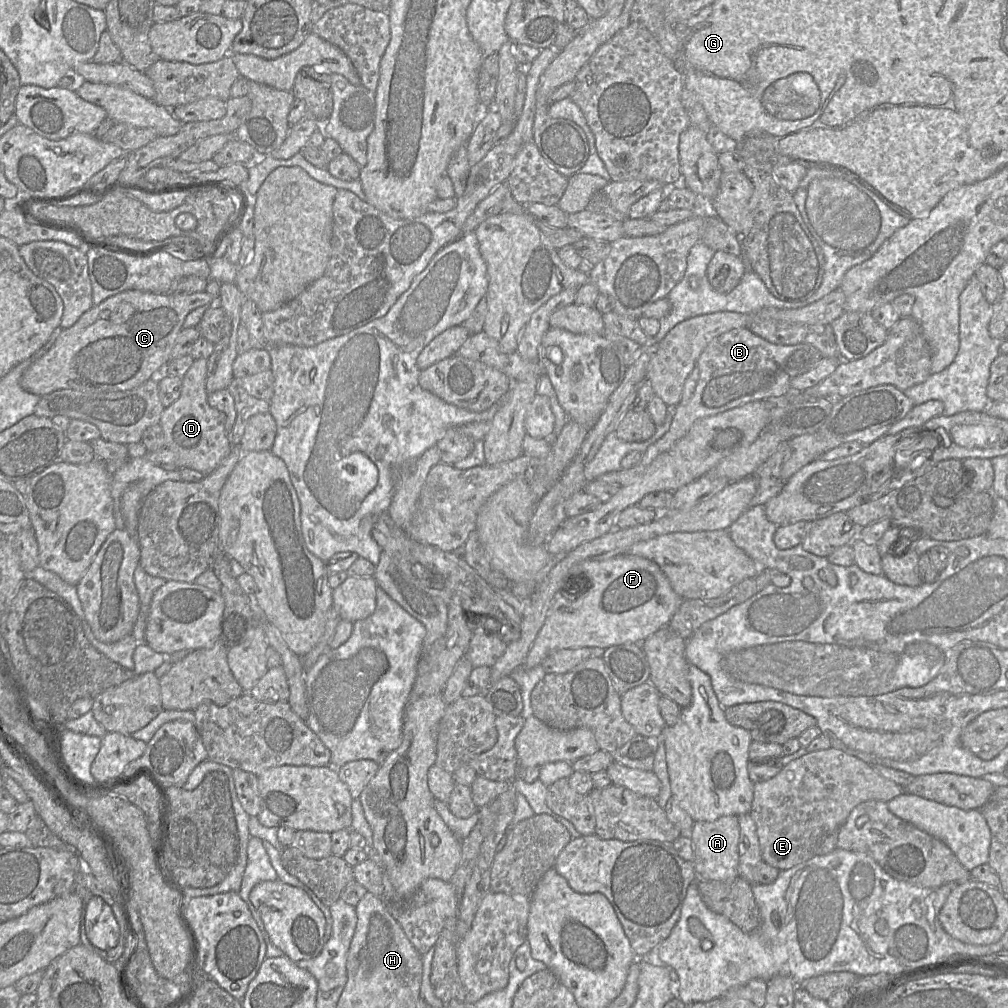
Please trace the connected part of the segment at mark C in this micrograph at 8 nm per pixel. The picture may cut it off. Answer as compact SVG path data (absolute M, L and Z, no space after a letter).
M126 290L110 296L86 311L75 324L63 329L50 350L35 360L22 374L21 387L32 394L44 396L60 389L126 391L139 387L150 378L157 378L170 361L176 338L183 329L186 316L194 309L215 306L207 292L191 294L159 294Z

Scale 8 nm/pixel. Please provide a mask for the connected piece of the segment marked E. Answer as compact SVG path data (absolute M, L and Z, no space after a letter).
M834 748L807 753L786 764L771 779L753 784L749 815L755 822L762 861L779 871L805 862L817 855L822 842L838 831L857 805L870 800L888 802L903 793L903 787L882 777L873 766L855 756Z

